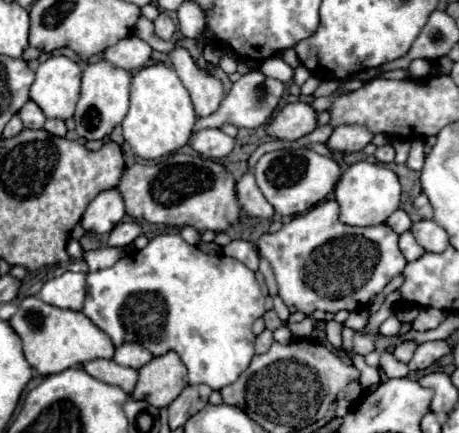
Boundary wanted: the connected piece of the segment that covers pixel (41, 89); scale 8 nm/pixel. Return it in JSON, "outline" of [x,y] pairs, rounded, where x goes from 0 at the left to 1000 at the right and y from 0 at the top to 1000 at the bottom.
{"outline":[[[109,129],[78,162],[78,185],[65,199],[65,226],[87,245],[100,273],[148,277],[174,222],[179,157],[144,129]]]}

